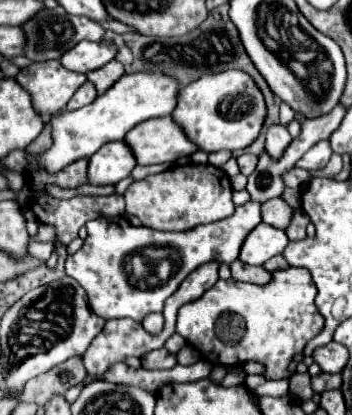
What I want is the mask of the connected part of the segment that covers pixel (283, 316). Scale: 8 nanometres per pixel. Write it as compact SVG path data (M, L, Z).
M281 269L271 273L271 281L265 285L253 285L253 283L239 283L233 279L217 281L211 289L205 291L197 301L191 301L179 309L177 315L177 333L195 349L201 351L203 359L209 363L221 363L225 367L243 365L249 361L261 363L265 367L263 377L265 379L291 379L295 371L289 371L289 365L295 355L303 353L309 339L313 339L323 327L323 317L319 315L315 307L315 283L311 283L311 275L307 269Z

